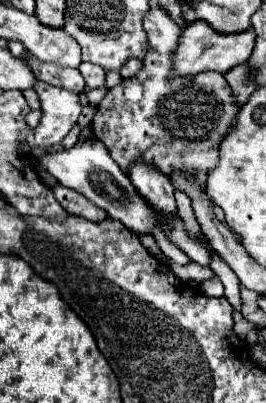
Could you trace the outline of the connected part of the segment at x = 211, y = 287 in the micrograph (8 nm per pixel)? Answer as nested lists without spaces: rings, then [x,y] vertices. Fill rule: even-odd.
[[[218,277],[204,281],[200,289],[202,289],[202,293],[204,293],[204,295],[210,295],[210,297],[220,297],[220,295],[222,295],[222,291],[224,291],[224,287],[222,287],[222,283],[220,283],[220,279],[218,279]]]

